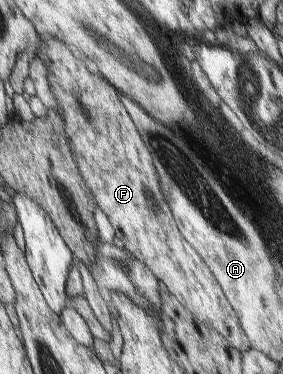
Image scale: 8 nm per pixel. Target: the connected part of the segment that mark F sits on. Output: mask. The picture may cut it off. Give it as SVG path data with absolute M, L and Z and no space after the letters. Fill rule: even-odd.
M43 38L37 56L48 65L48 79L52 93L62 111L61 116L65 121L65 136L69 138L69 151L73 162L75 162L83 182L86 182L91 189L95 202L98 202L98 207L108 218L117 240L121 240L121 246L147 266L162 288L178 298L183 308L191 308L189 312L193 314L195 320L205 322L205 310L207 310L207 324L217 334L221 334L239 352L249 350L248 338L241 328L239 317L230 304L225 304L225 308L221 308L221 304L217 304L217 283L212 272L204 260L201 260L201 257L192 249L192 245L189 245L188 241L184 239L184 235L172 217L168 202L162 195L150 152L141 140L125 107L119 102L119 96L113 90L112 85L103 80L101 76L89 72L87 64L83 62L84 56L79 58L78 53L62 40Z

